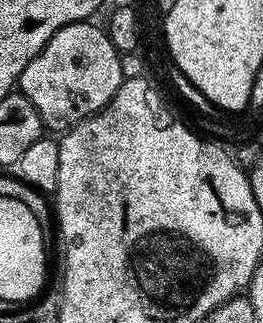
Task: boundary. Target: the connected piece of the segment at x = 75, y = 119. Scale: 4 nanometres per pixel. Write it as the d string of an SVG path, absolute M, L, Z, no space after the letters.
M84 20L60 28L21 72L18 89L37 108L48 131L66 132L104 110L123 83L125 71L120 51L111 43L106 29L98 30L91 24Z

